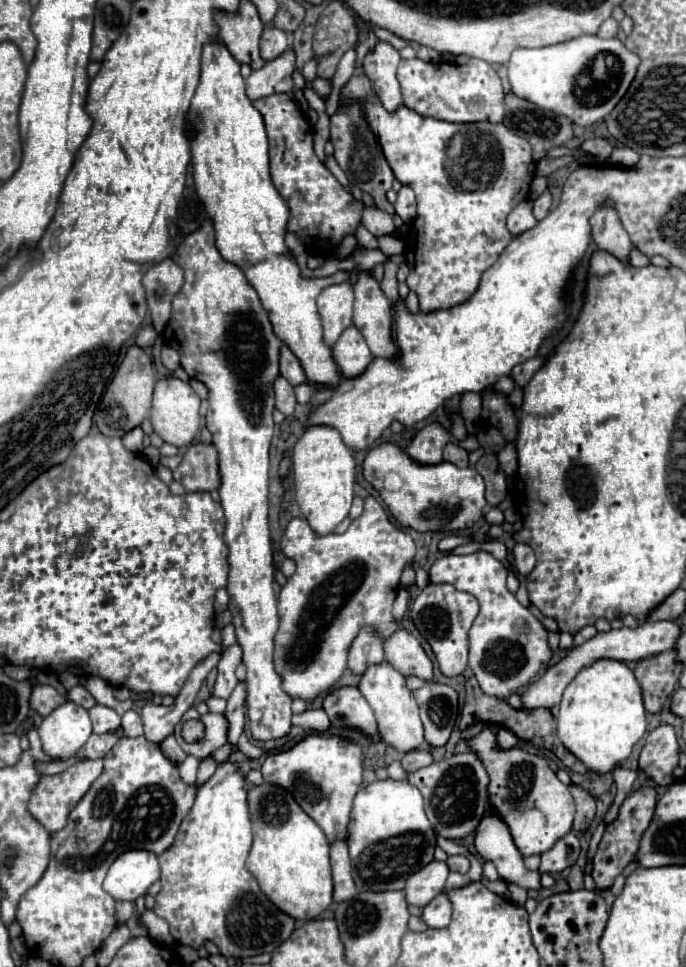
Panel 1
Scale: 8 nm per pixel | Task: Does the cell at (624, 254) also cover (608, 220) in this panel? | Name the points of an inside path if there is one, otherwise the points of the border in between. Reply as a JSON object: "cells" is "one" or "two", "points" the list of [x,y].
{"cells":"one","points":[[622,252]]}

